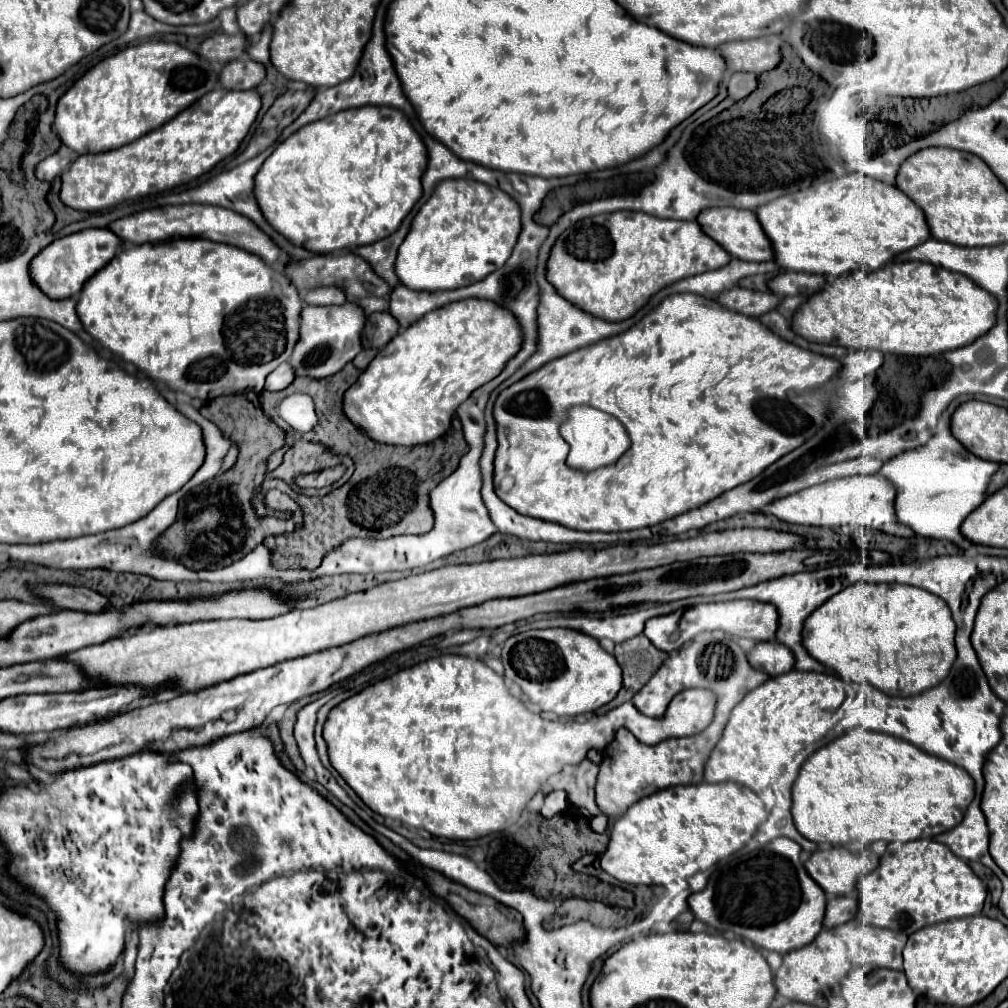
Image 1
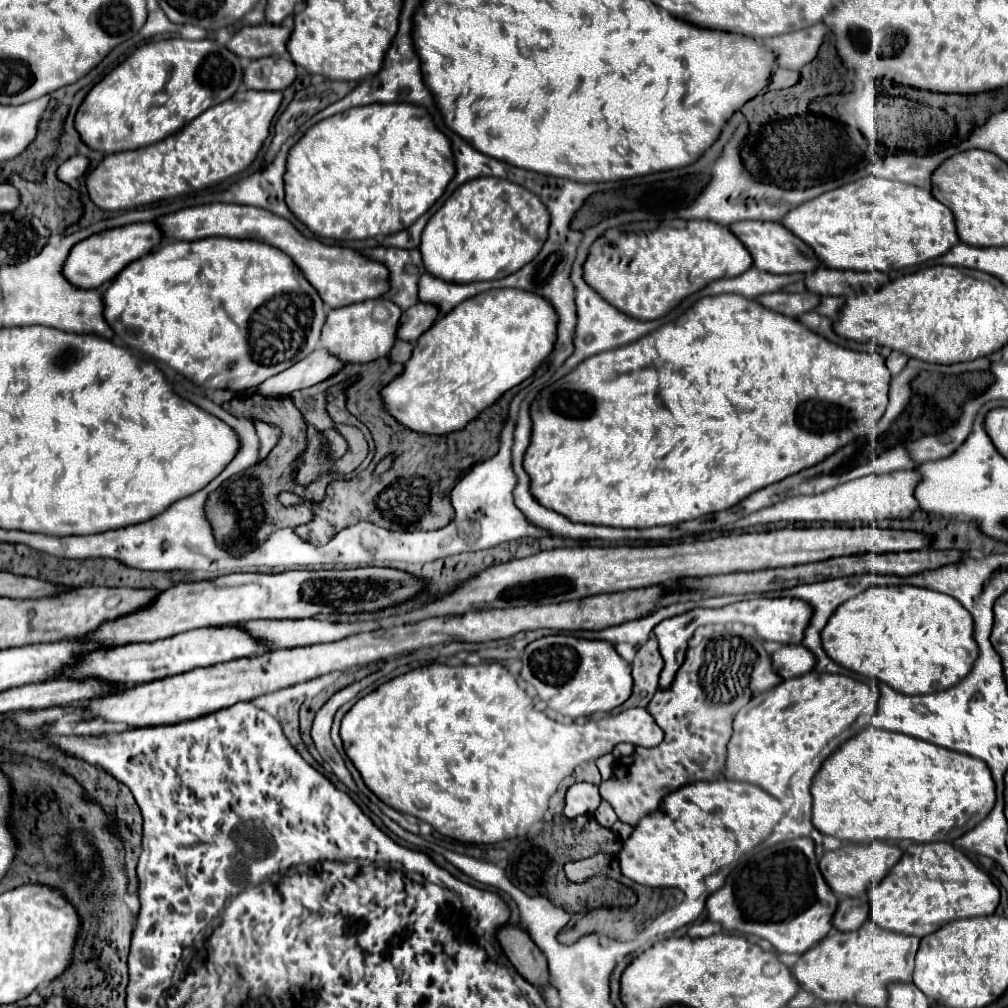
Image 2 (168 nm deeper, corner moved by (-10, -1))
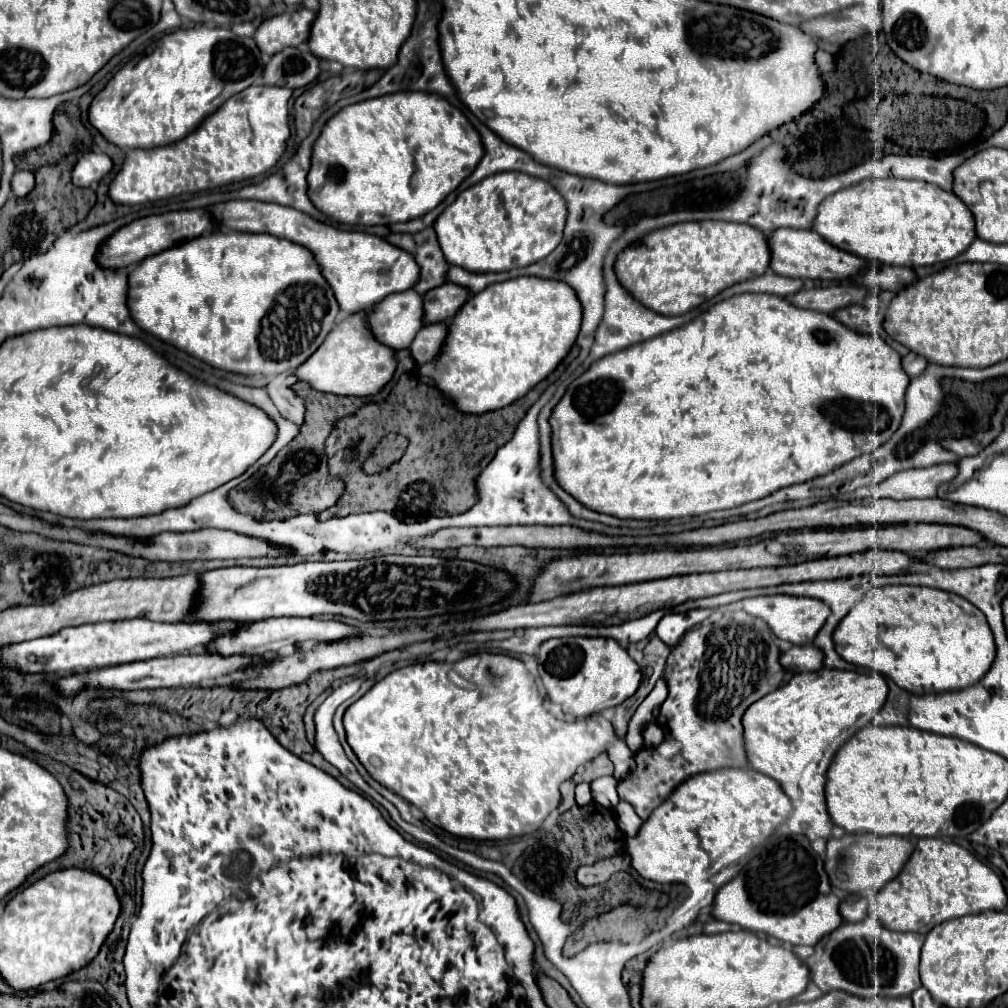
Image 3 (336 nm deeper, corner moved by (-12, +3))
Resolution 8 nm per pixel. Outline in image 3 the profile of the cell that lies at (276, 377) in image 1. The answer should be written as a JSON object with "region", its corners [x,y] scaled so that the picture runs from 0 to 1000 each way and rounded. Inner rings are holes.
{"region":[[[364,309],[350,311],[340,314],[332,326],[324,332],[322,340],[305,356],[297,366],[295,374],[309,380],[309,384],[330,390],[330,392],[348,392],[348,394],[368,394],[374,392],[392,372],[394,358],[392,346],[376,340],[364,320]]]}

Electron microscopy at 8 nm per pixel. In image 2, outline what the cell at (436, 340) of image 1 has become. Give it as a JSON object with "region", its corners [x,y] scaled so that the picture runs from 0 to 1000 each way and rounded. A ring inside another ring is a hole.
{"region":[[[489,287],[467,295],[416,334],[400,370],[378,386],[382,408],[412,430],[441,432],[459,426],[503,386],[531,370],[549,346],[551,328],[553,314],[539,295],[513,287]]]}

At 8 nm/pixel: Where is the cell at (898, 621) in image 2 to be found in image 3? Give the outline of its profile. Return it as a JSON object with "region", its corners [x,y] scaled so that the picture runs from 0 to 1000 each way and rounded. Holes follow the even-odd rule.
{"region":[[[902,580],[864,584],[836,612],[826,636],[840,658],[864,662],[908,689],[967,680],[989,646],[981,618],[967,600],[939,586]]]}

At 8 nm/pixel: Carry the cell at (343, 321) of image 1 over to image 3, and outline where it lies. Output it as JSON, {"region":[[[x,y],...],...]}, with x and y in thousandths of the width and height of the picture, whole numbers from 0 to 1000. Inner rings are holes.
{"region":[[[412,287],[390,291],[366,307],[366,322],[376,338],[390,346],[408,342],[420,324],[420,293]]]}

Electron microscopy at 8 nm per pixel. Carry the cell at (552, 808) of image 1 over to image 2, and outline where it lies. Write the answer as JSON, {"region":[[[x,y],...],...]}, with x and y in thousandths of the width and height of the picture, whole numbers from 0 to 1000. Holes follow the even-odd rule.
{"region":[[[572,777],[572,779],[568,779],[563,785],[559,809],[564,811],[564,813],[568,813],[572,809],[590,807],[594,799],[596,799],[594,783],[590,779],[586,779],[586,777]]]}

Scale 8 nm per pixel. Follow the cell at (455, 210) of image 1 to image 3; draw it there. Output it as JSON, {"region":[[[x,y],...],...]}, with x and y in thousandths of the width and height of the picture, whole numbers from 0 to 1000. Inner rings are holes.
{"region":[[[499,170],[455,191],[451,201],[434,215],[432,229],[447,263],[485,271],[541,257],[557,241],[561,219],[563,201],[547,182],[517,170]]]}

